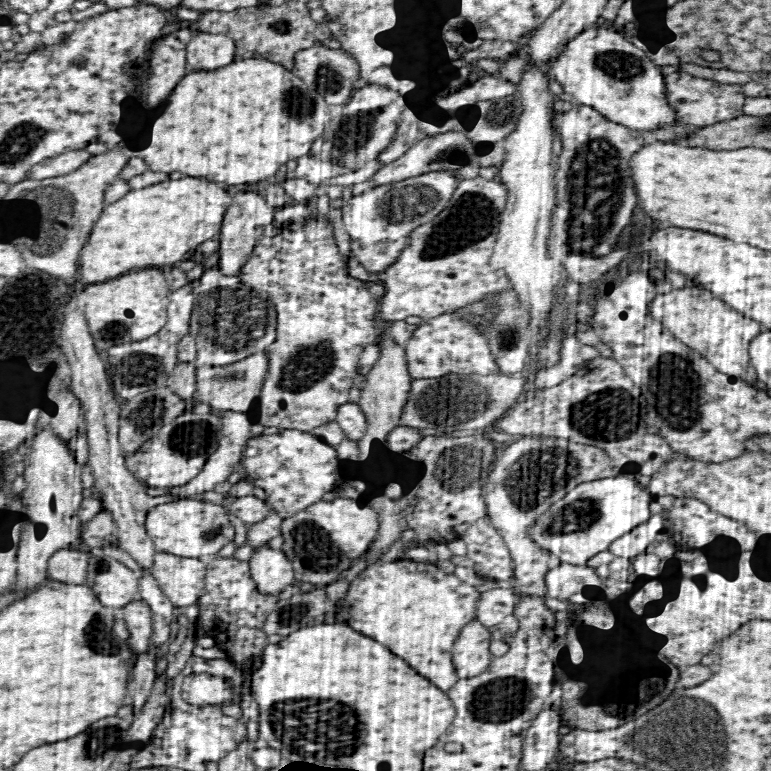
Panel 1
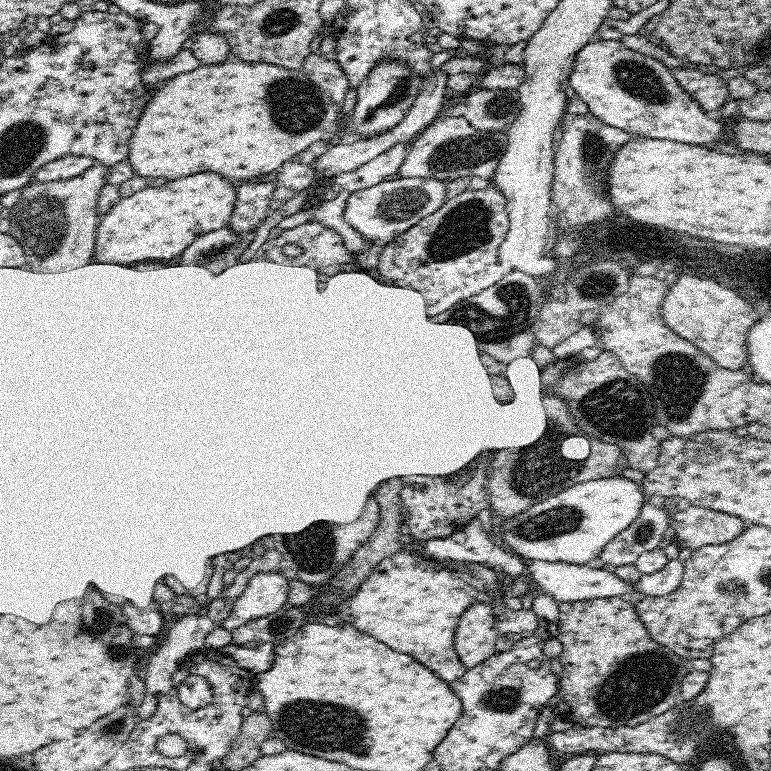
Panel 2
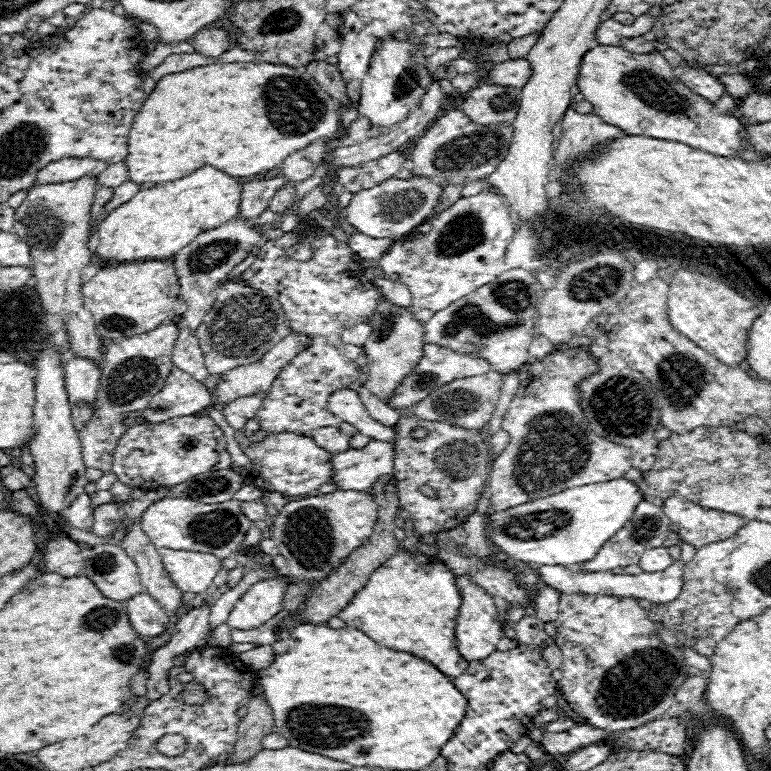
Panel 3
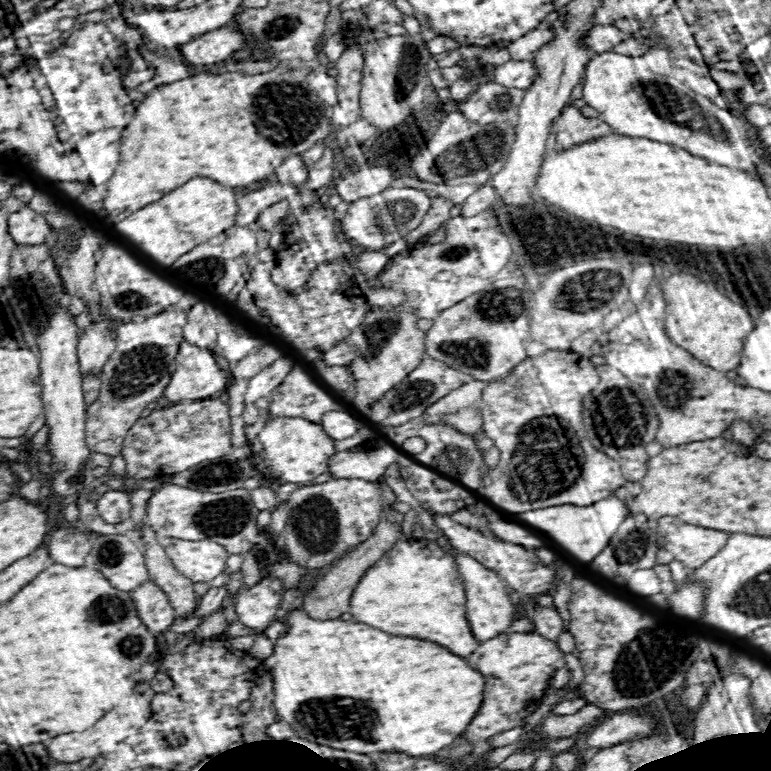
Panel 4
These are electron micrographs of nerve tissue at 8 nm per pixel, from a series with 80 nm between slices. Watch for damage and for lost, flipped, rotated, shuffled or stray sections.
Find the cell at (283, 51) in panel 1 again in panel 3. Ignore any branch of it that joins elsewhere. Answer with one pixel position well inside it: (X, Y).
(282, 28)

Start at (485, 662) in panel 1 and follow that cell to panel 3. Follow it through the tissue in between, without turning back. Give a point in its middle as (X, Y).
(479, 629)

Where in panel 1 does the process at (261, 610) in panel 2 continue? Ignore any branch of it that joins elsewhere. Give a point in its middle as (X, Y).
(272, 574)

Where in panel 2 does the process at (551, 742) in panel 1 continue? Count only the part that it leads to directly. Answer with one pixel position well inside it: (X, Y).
(533, 763)

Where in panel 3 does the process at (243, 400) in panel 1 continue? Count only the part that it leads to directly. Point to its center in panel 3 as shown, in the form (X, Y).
(252, 379)

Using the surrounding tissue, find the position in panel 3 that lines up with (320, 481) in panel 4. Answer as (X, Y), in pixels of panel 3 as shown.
(313, 492)

